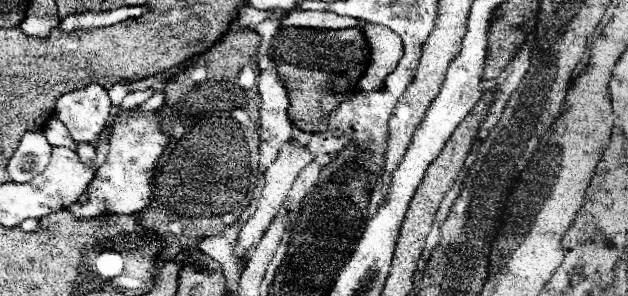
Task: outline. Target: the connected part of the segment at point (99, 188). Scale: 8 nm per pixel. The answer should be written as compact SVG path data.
M144 112L137 119L122 119L112 126L110 154L108 160L98 168L94 180L88 186L88 202L72 204L68 208L74 218L88 220L104 212L114 214L138 214L148 208L154 190L154 168L168 146L170 136L160 130L160 120L156 112Z

